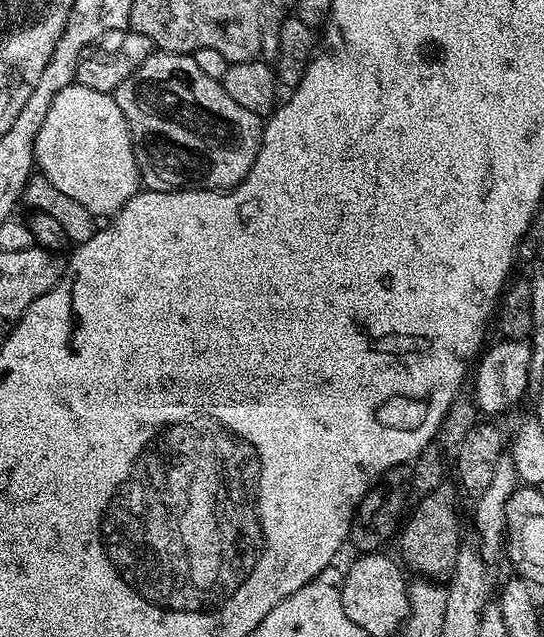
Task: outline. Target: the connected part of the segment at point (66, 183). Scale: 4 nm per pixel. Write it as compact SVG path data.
M77 82L60 90L52 100L52 110L36 134L34 163L60 194L80 202L95 218L113 216L140 191L132 138L120 106L111 93L88 90Z

